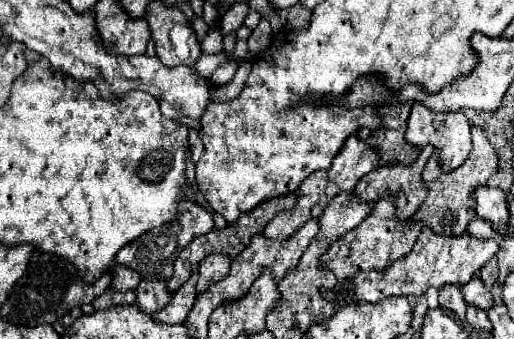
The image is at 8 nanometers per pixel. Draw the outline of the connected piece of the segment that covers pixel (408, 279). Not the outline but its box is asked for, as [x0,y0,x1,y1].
[340,229,498,303]

